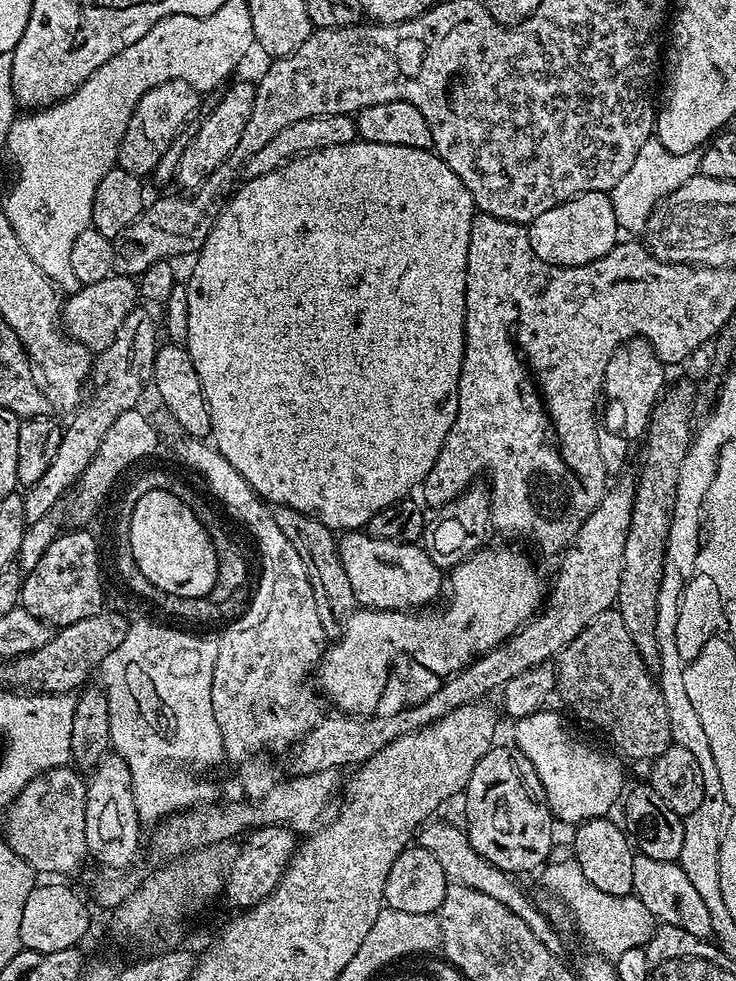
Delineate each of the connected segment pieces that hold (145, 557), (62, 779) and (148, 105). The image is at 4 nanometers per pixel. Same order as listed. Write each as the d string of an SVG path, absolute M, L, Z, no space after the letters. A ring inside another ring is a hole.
M151 490L139 498L130 518L128 545L134 562L138 562L138 570L142 570L144 577L154 586L158 586L158 590L182 598L211 597L214 578L218 576L218 558L212 539L208 537L202 522L198 522L190 506L183 504L174 494L167 493L166 490Z
M75 767L52 768L35 776L3 813L2 838L37 874L57 872L64 878L89 855L86 842L86 792L85 777Z
M181 80L162 82L146 90L138 106L134 106L134 114L130 114L130 122L126 126L126 134L122 134L122 142L114 149L118 167L141 178L147 177L147 172L148 175L155 173L162 154L166 154L166 150L170 150L170 146L177 143L176 135L183 130L184 123L195 114L196 107L200 104L199 99L201 100L201 97L196 89Z

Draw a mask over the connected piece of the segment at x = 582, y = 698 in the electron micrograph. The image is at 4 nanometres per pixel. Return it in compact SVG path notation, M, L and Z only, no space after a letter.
M615 607L607 608L602 614L598 614L598 618L594 618L594 622L590 622L590 626L586 626L586 630L582 630L582 634L578 634L578 638L574 638L574 642L570 642L565 646L555 661L554 667L556 678L555 691L558 693L558 696L564 699L565 706L578 719L585 720L586 723L593 724L596 728L601 728L612 739L613 746L621 752L621 754L619 753L621 757L629 756L632 760L651 762L658 758L658 754L662 754L662 750L666 750L673 743L670 732L670 717L667 714L666 702L663 701L663 694L660 692L657 677L649 672L642 654L638 654L638 646L634 646L634 638L630 638L630 630L626 630L626 622L622 622L622 614L617 612Z

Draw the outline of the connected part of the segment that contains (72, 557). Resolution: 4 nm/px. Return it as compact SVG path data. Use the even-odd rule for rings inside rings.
M68 532L50 541L28 576L26 572L23 577L19 607L57 629L105 611L104 580L100 577L100 556L96 553L95 538L88 532Z

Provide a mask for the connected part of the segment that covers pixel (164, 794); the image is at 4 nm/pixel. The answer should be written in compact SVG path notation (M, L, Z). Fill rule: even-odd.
M133 623L126 638L122 638L122 646L111 652L98 669L99 675L104 675L102 687L110 706L110 744L130 768L137 812L141 821L149 826L201 802L215 801L215 786L208 780L196 781L187 770L191 764L208 768L225 759L222 734L218 730L218 722L214 722L214 706L210 702L214 662L218 658L216 640L195 636L192 630L176 628L167 628L164 624Z

